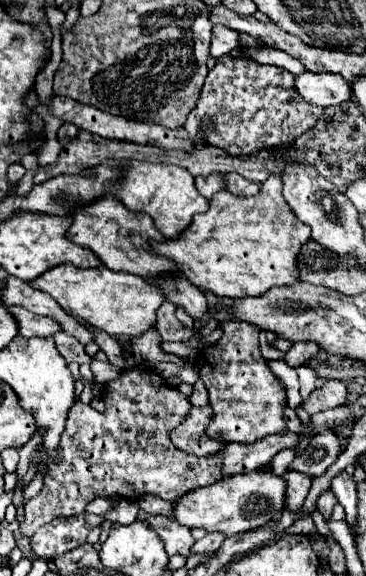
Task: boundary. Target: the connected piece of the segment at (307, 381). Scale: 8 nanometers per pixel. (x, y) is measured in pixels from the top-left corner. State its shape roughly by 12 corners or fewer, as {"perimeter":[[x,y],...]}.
{"perimeter":[[308,365],[296,367],[300,393],[308,397],[318,373]]}

